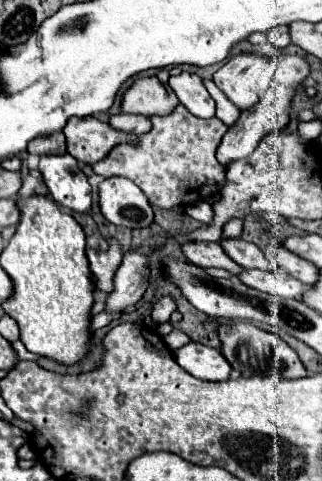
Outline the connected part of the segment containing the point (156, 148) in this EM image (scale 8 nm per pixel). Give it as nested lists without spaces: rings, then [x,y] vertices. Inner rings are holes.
[[[182,103],[164,117],[150,117],[152,129],[138,135],[138,141],[116,145],[108,157],[94,163],[96,175],[112,177],[122,175],[132,179],[148,197],[148,201],[164,211],[174,207],[188,207],[200,201],[212,199],[222,191],[226,183],[226,169],[216,159],[216,149],[228,125],[218,117],[200,119],[194,117]]]

